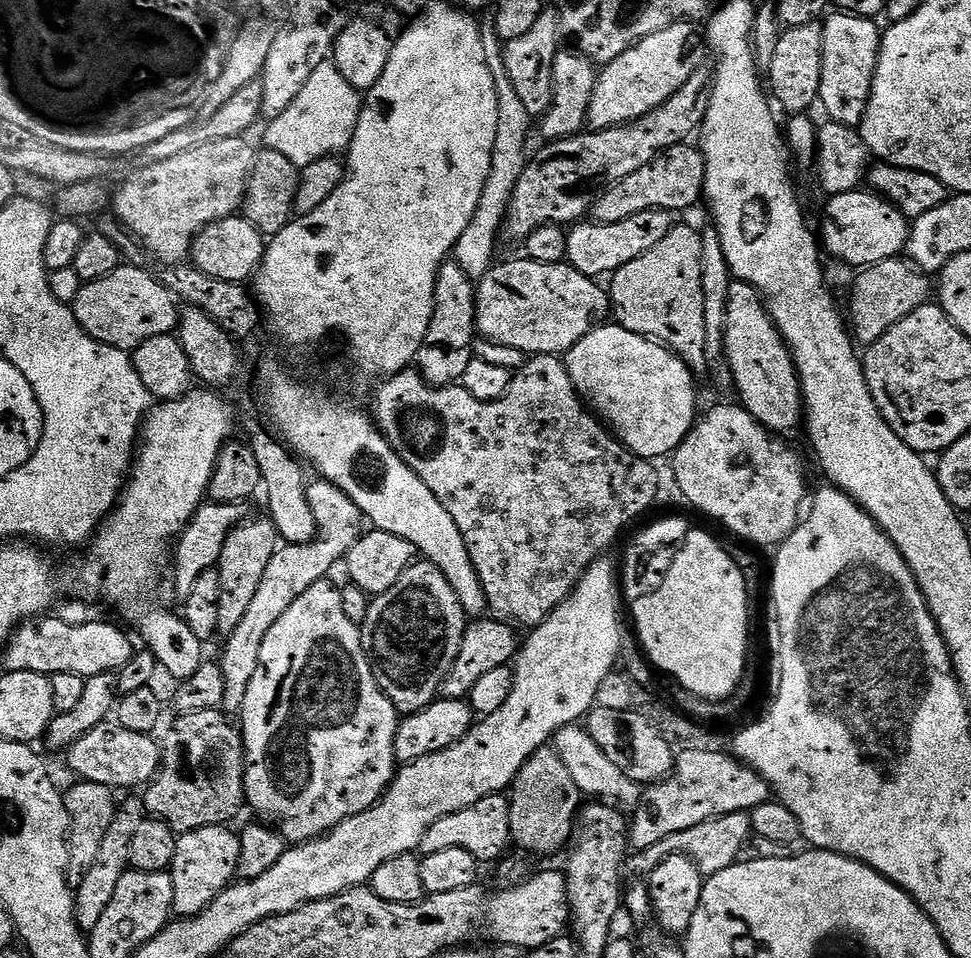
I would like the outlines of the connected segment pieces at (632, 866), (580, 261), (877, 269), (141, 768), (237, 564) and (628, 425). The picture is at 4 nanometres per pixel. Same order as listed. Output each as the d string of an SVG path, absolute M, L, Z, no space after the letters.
M735 812L718 818L710 818L706 822L698 822L698 826L690 826L690 830L675 832L662 838L662 842L654 842L654 846L633 851L626 861L626 872L629 877L644 878L666 858L689 856L694 866L698 866L701 876L707 878L737 863L742 856L740 851L747 846L748 839L753 839L753 836L749 813Z
M648 210L642 214L634 214L634 218L626 218L613 224L598 224L595 222L580 222L567 229L568 241L564 247L566 262L574 270L593 278L607 277L616 272L626 262L634 262L646 250L654 250L666 234L674 226L673 213L666 210Z
M897 258L878 262L874 266L857 271L856 281L852 284L852 320L850 316L850 332L855 343L867 346L878 342L890 326L902 322L906 314L918 310L929 303L929 277L913 266L907 259Z
M105 722L94 726L90 734L82 734L78 742L66 749L68 768L80 780L105 784L108 788L136 788L139 784L151 785L160 771L161 745L152 741L147 732L126 730L115 722Z
M264 514L255 516L240 523L230 538L226 538L226 546L222 546L220 563L216 568L218 583L222 585L218 601L218 633L224 638L234 634L238 622L242 622L262 582L262 574L266 574L266 566L270 566L270 558L278 547L275 522Z
M608 322L603 326L593 328L590 334L586 334L586 338L582 338L567 352L566 363L570 378L574 382L577 392L579 392L581 397L586 401L587 407L607 425L612 435L615 436L624 447L631 450L635 456L641 456L644 460L656 462L659 461L659 456L665 456L665 458L671 457L673 453L675 453L676 447L688 437L688 433L692 431L698 419L698 411L696 412L696 384L692 381L692 379L694 379L692 369L686 367L686 365L680 361L680 357L674 355L672 351L664 347L664 345L657 344L654 340L649 340L647 336L634 334L630 330L620 327L619 323Z

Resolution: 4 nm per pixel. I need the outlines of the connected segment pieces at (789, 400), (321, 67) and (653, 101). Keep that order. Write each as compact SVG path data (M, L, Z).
M734 282L728 290L724 352L728 355L728 362L732 367L735 395L740 395L739 403L761 426L773 434L792 432L796 427L801 427L804 397L800 394L800 376L796 372L796 363L792 361L792 353L784 339L780 337L776 323L768 315L767 307L760 293L748 284Z
M317 63L310 78L306 78L306 86L302 86L298 98L294 98L294 102L290 102L288 109L278 114L278 118L267 121L263 143L282 154L282 158L290 158L297 170L327 156L339 157L347 153L354 138L361 103L361 93L342 78L335 63Z
M679 20L676 24L666 26L666 30L658 30L658 34L650 34L650 38L642 38L642 42L630 46L626 54L618 54L618 58L603 65L599 69L594 94L590 98L587 127L599 130L631 124L682 90L682 86L686 86L686 78L701 71L703 64L700 63L706 57L706 40L701 29L699 32L696 27L695 23Z

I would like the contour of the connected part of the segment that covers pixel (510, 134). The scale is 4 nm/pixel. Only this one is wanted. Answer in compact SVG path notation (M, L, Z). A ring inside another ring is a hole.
M499 43L487 45L488 69L496 87L498 104L498 134L494 138L494 154L490 162L490 174L486 178L486 186L482 186L482 198L478 198L478 210L474 210L474 218L470 218L470 226L458 238L452 248L451 259L462 266L462 274L466 274L473 282L480 281L494 267L496 256L496 239L502 236L504 220L508 217L508 203L512 200L514 186L518 186L518 178L522 178L526 155L524 147L528 144L528 131L533 131L534 118L522 106L514 86L510 86L510 78L506 74L504 53Z

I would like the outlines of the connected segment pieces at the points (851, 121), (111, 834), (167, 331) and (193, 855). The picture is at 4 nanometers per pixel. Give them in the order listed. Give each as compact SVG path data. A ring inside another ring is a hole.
M836 10L832 17L829 15L823 21L822 30L822 78L820 79L819 107L824 107L824 112L829 121L841 124L847 128L859 129L862 118L866 114L866 106L870 98L870 90L874 82L874 74L878 66L880 53L881 25L876 25L875 19L867 16L853 16L850 12Z
M143 799L128 800L119 805L116 809L116 816L110 822L110 830L106 830L106 838L102 838L102 850L98 850L98 858L94 858L94 866L90 866L90 874L82 878L82 886L74 889L74 899L76 902L76 921L80 931L90 934L94 926L98 926L98 921L102 919L102 913L106 906L110 906L114 899L114 890L118 887L118 882L122 879L122 874L130 870L128 859L130 858L130 842L134 842L134 834L138 826L146 818Z
M128 262L121 263L106 278L81 283L78 298L70 306L76 321L90 338L131 354L142 342L171 336L178 328L177 301L171 292L148 272Z
M215 824L198 830L190 830L177 839L174 862L170 869L174 882L172 911L177 917L197 916L202 910L206 910L206 906L210 906L210 902L214 902L214 898L218 898L218 894L222 894L224 888L237 879L236 867L240 857L240 838L235 831L231 832L230 829L231 827L223 824Z

